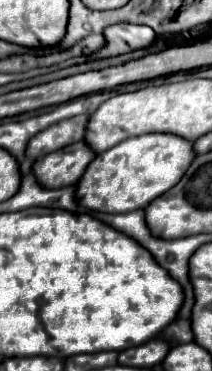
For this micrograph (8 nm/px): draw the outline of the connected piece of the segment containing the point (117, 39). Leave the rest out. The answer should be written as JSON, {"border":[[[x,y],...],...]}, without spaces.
{"border":[[[116,23],[106,27],[104,31],[104,55],[102,57],[112,57],[120,53],[130,53],[136,49],[144,49],[152,45],[156,39],[156,33],[152,27],[146,25],[130,25],[130,23]]]}

